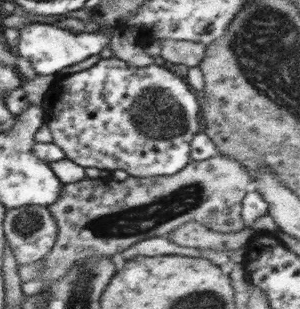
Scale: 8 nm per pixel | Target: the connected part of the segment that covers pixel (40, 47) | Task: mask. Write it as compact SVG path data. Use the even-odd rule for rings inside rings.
M35 23L21 28L16 53L31 63L38 75L61 76L61 71L100 54L110 44L111 36L104 32L73 33L56 24Z

